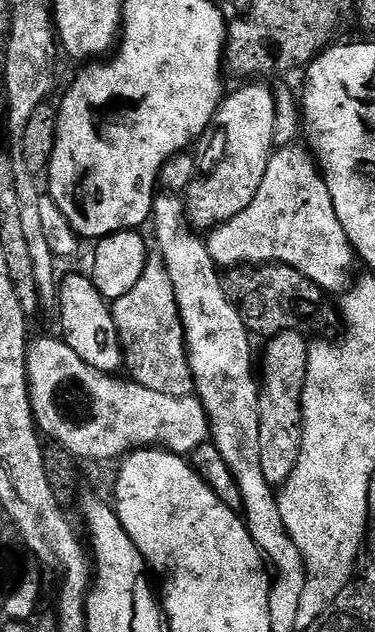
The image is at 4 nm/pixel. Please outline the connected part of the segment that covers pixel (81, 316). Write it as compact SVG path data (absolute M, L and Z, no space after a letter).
M87 273L72 274L58 286L58 315L64 329L63 341L67 342L90 368L98 368L104 374L115 375L122 366L122 351L118 328L112 319L109 299L103 298Z

